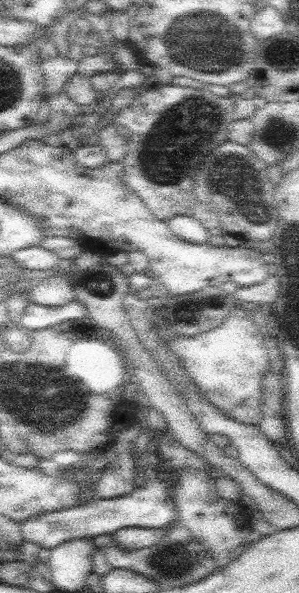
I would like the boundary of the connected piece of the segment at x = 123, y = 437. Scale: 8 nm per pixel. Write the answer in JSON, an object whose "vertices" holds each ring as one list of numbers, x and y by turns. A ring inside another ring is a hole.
{"vertices":[[132,423,128,431,117,435,120,439,120,455,115,456,111,464,96,471,98,476,96,476,94,488,99,499,119,498,137,487,134,483,134,476,139,468,132,455,132,443,136,441,138,435,140,435,138,423]]}

